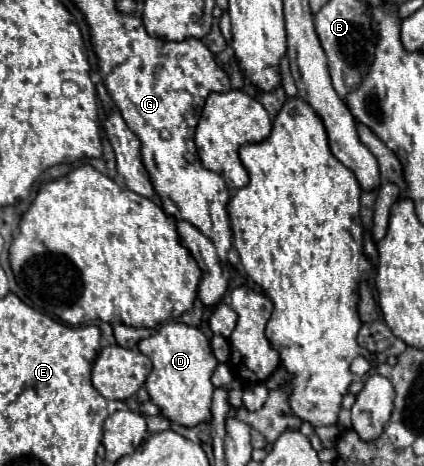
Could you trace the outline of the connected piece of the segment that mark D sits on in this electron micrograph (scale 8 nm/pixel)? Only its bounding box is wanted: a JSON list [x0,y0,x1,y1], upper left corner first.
[139,323,217,427]

